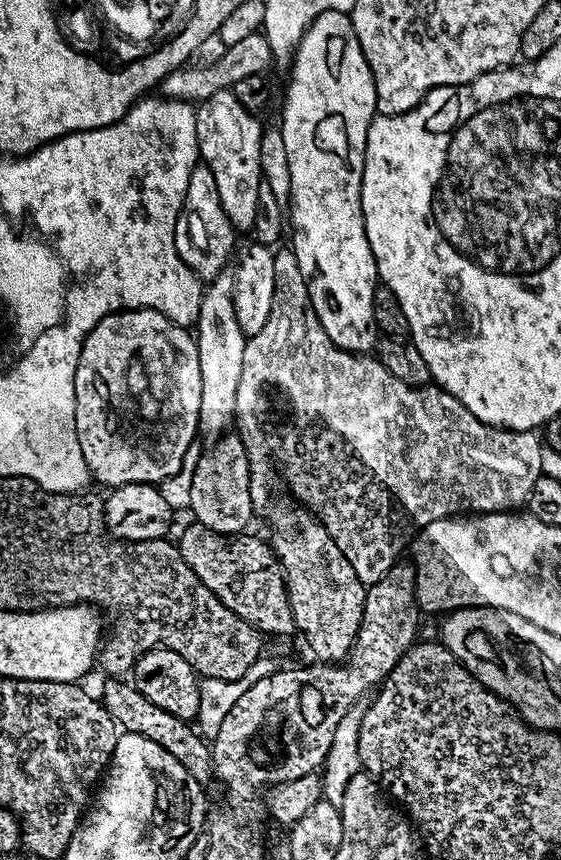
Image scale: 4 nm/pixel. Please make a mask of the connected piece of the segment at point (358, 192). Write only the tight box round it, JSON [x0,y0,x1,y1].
[278,12,378,354]

